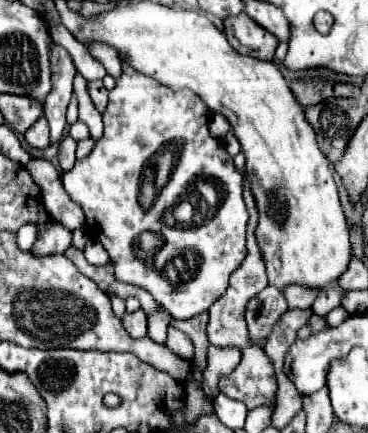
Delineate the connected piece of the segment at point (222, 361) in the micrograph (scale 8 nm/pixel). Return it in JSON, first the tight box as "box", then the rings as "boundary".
{"box":[203,346,241,398],"boundary":[[[209,346],[207,350],[207,368],[203,370],[203,390],[209,398],[219,396],[219,380],[225,374],[231,374],[241,362],[241,350]]]}

